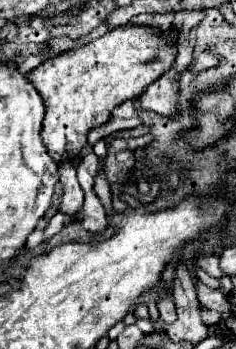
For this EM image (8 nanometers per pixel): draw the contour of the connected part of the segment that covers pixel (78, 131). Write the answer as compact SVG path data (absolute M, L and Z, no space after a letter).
M128 24L108 30L78 50L46 60L28 74L28 80L36 86L46 106L42 142L56 164L62 162L62 158L70 158L72 162L84 148L86 134L92 128L106 124L116 106L138 98L174 64L174 38L174 32L156 34L154 28Z

